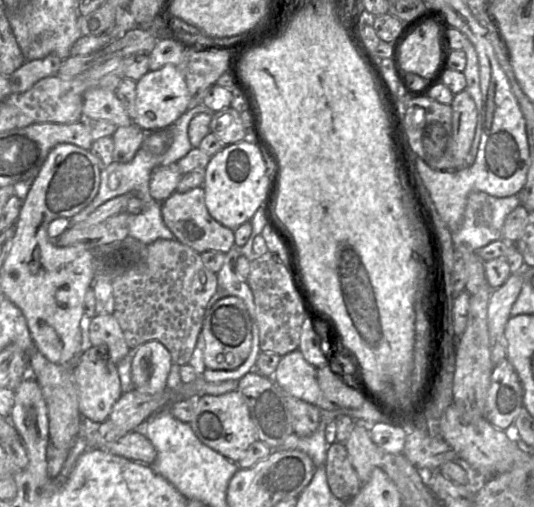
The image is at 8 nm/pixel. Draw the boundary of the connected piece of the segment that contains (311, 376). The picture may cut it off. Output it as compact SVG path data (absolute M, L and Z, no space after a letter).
M300 350L281 356L273 380L278 387L293 397L318 404L320 387L317 380L317 368L308 363Z

